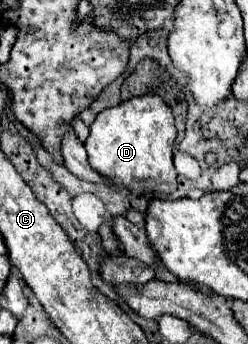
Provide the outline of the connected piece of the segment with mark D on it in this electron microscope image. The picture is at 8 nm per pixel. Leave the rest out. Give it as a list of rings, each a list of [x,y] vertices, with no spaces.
[[[142,95],[142,97],[132,97],[128,101],[122,101],[116,107],[100,111],[94,123],[90,125],[90,135],[84,145],[92,169],[96,169],[108,181],[122,185],[126,191],[130,191],[132,197],[140,197],[146,193],[168,195],[176,191],[176,169],[172,163],[174,141],[176,141],[176,127],[174,127],[174,117],[170,107],[158,95]]]

